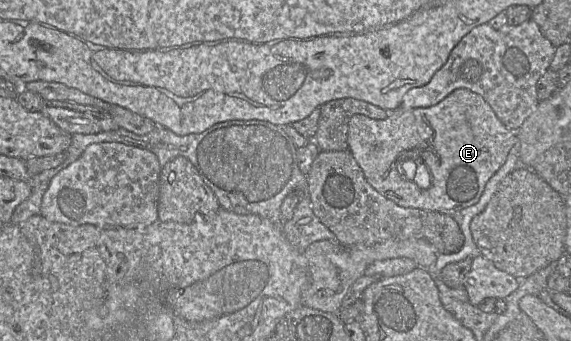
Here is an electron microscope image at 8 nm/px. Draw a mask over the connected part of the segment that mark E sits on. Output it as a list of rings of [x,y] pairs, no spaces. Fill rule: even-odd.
[[[459,88],[434,106],[413,109],[399,107],[385,119],[355,114],[349,120],[347,141],[348,149],[366,180],[381,195],[402,207],[451,215],[479,201],[488,180],[506,162],[517,142],[516,132],[504,126],[481,95]],[[423,169],[427,169],[431,176],[426,188],[417,184],[418,179],[422,179]]]

